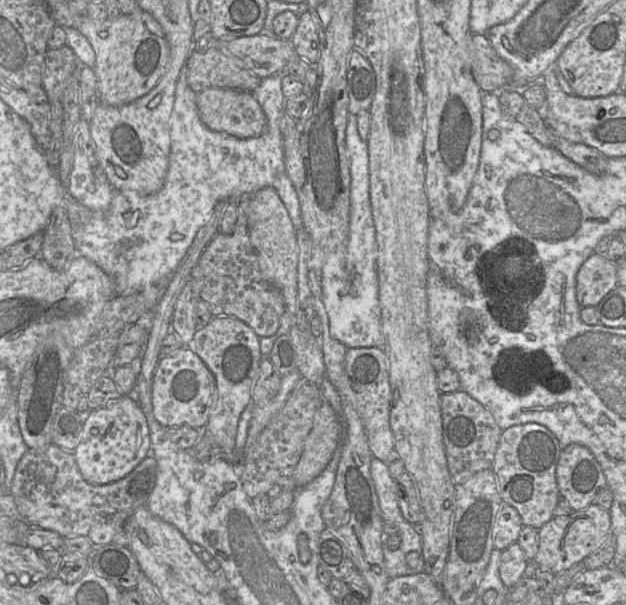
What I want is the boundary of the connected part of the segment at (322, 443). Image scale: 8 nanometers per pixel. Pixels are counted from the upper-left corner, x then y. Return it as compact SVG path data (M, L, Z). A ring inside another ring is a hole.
M323 399L294 473L297 488L310 483L326 468L339 446L339 433L337 414L330 403Z

